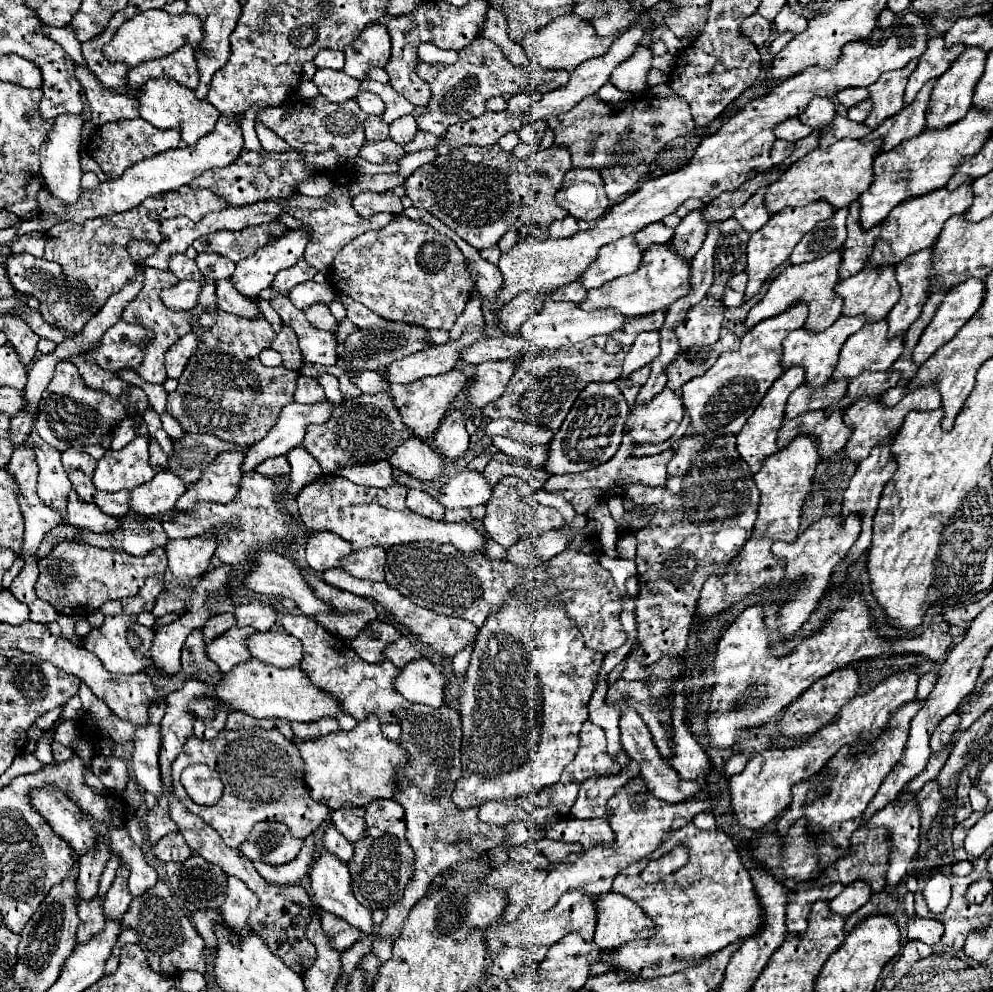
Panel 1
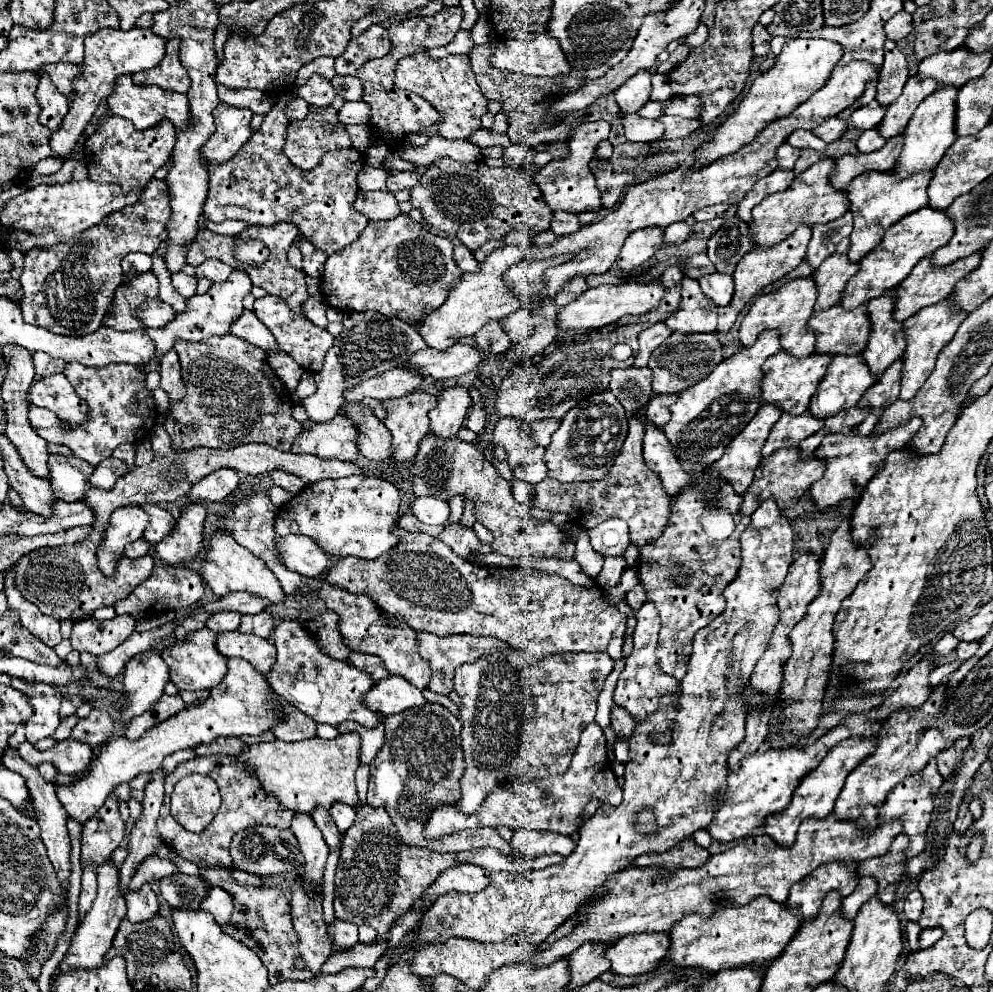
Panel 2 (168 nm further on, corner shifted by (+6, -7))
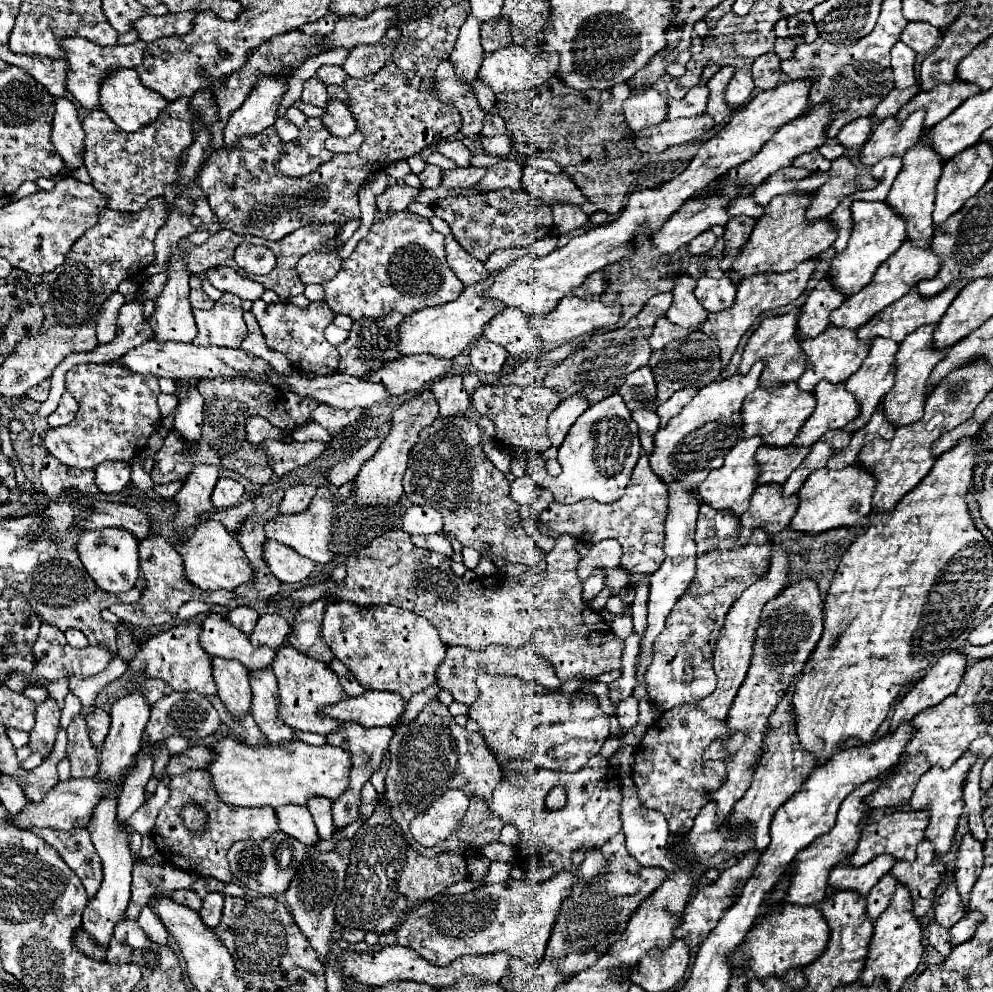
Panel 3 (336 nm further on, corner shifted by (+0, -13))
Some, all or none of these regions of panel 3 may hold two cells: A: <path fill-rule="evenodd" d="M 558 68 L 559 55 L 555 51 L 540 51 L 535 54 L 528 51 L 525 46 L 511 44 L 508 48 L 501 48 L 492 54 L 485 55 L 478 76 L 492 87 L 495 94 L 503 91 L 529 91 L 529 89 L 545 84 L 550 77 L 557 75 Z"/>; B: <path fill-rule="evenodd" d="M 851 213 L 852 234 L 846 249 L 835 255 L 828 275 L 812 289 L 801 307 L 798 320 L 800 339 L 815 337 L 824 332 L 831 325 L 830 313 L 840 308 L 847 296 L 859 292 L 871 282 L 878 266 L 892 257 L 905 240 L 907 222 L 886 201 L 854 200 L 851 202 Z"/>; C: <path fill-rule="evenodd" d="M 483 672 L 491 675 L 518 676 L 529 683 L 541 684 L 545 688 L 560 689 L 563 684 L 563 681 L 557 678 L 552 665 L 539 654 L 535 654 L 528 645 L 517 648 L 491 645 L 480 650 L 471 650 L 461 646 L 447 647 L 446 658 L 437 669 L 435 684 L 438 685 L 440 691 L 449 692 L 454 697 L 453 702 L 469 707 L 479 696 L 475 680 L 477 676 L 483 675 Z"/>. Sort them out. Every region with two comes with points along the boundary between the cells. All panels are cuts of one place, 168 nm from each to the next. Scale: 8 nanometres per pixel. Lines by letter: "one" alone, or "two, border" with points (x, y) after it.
A: one
B: two, border (828, 274), (831, 283), (846, 296)
C: one

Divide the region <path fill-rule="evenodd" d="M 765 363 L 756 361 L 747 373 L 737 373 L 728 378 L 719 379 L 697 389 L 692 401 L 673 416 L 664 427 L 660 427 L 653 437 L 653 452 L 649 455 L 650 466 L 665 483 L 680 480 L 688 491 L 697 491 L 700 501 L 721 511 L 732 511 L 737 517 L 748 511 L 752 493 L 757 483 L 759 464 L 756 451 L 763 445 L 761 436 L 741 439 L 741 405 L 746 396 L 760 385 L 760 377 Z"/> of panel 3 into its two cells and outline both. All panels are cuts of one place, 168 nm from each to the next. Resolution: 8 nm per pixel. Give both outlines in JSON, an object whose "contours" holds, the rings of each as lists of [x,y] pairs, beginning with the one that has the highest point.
{"contours":[[[[756,361],[747,373],[737,373],[697,389],[692,401],[673,416],[653,437],[650,466],[665,483],[680,480],[688,491],[697,491],[708,474],[724,464],[724,457],[741,439],[741,405],[760,385],[765,363]]],[[[751,436],[748,439],[740,439],[728,455],[724,457],[724,464],[721,468],[712,470],[708,477],[697,488],[697,495],[700,501],[721,511],[732,511],[737,517],[748,511],[752,493],[757,483],[759,464],[756,460],[756,451],[763,445],[761,436]]]]}

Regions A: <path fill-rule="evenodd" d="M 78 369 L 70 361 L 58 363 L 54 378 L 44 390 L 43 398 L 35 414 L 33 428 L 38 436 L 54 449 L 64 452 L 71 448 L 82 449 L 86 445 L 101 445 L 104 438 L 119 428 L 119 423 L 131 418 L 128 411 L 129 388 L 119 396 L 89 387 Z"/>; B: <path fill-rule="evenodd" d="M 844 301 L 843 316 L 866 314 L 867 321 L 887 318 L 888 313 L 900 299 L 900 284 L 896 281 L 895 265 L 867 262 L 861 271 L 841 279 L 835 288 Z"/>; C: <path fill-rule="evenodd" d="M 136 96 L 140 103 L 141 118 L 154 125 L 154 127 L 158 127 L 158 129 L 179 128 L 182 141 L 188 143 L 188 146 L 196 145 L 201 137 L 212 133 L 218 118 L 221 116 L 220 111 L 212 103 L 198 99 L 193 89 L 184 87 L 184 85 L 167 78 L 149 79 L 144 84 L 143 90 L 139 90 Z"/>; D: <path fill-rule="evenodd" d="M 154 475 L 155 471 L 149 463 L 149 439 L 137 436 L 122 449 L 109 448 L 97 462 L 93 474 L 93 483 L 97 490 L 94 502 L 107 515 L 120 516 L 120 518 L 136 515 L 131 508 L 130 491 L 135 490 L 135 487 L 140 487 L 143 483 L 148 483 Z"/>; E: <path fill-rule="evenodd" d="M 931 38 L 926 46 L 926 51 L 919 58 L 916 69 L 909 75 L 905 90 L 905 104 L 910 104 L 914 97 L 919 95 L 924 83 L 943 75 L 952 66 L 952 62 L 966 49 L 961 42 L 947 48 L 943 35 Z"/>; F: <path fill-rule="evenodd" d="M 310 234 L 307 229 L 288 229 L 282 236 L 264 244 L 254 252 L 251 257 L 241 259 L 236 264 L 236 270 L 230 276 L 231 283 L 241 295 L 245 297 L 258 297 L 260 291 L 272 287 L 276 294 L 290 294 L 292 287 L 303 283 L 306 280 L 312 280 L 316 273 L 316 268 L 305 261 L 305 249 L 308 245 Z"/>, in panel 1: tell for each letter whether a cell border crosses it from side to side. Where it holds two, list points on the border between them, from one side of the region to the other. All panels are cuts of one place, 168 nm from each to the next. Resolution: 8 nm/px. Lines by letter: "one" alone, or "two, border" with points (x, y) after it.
A: one
B: one
C: one
D: two, border (97, 491), (111, 492), (122, 489), (129, 491)
E: one
F: two, border (304, 258), (280, 270), (273, 278), (271, 286)

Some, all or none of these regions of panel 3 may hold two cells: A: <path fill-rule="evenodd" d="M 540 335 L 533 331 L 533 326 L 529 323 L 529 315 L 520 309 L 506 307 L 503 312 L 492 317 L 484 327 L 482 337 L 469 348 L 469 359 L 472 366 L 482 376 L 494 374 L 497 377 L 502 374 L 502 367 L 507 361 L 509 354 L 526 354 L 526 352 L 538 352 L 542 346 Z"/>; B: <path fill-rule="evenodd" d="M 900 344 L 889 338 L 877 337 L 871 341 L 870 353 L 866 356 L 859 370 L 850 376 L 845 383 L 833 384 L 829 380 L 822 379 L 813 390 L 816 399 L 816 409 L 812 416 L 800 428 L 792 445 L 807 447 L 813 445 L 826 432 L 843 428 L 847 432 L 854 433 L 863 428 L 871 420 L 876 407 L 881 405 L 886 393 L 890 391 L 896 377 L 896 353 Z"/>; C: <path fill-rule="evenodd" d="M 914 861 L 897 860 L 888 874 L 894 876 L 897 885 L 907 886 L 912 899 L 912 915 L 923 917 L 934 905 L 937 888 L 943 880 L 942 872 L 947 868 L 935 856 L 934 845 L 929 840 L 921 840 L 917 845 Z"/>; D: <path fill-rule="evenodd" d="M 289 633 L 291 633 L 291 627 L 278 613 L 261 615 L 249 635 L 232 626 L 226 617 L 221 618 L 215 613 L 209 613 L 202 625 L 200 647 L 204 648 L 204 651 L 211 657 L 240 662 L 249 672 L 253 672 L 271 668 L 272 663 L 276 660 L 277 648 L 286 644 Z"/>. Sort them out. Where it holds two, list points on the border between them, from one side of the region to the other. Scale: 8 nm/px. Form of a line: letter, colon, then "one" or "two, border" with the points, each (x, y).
A: two, border (482, 338), (497, 343), (509, 353)
B: two, border (845, 383), (844, 386), (859, 402), (859, 413), (844, 428)
C: one
D: two, border (249, 635), (248, 639), (254, 645), (276, 648)

